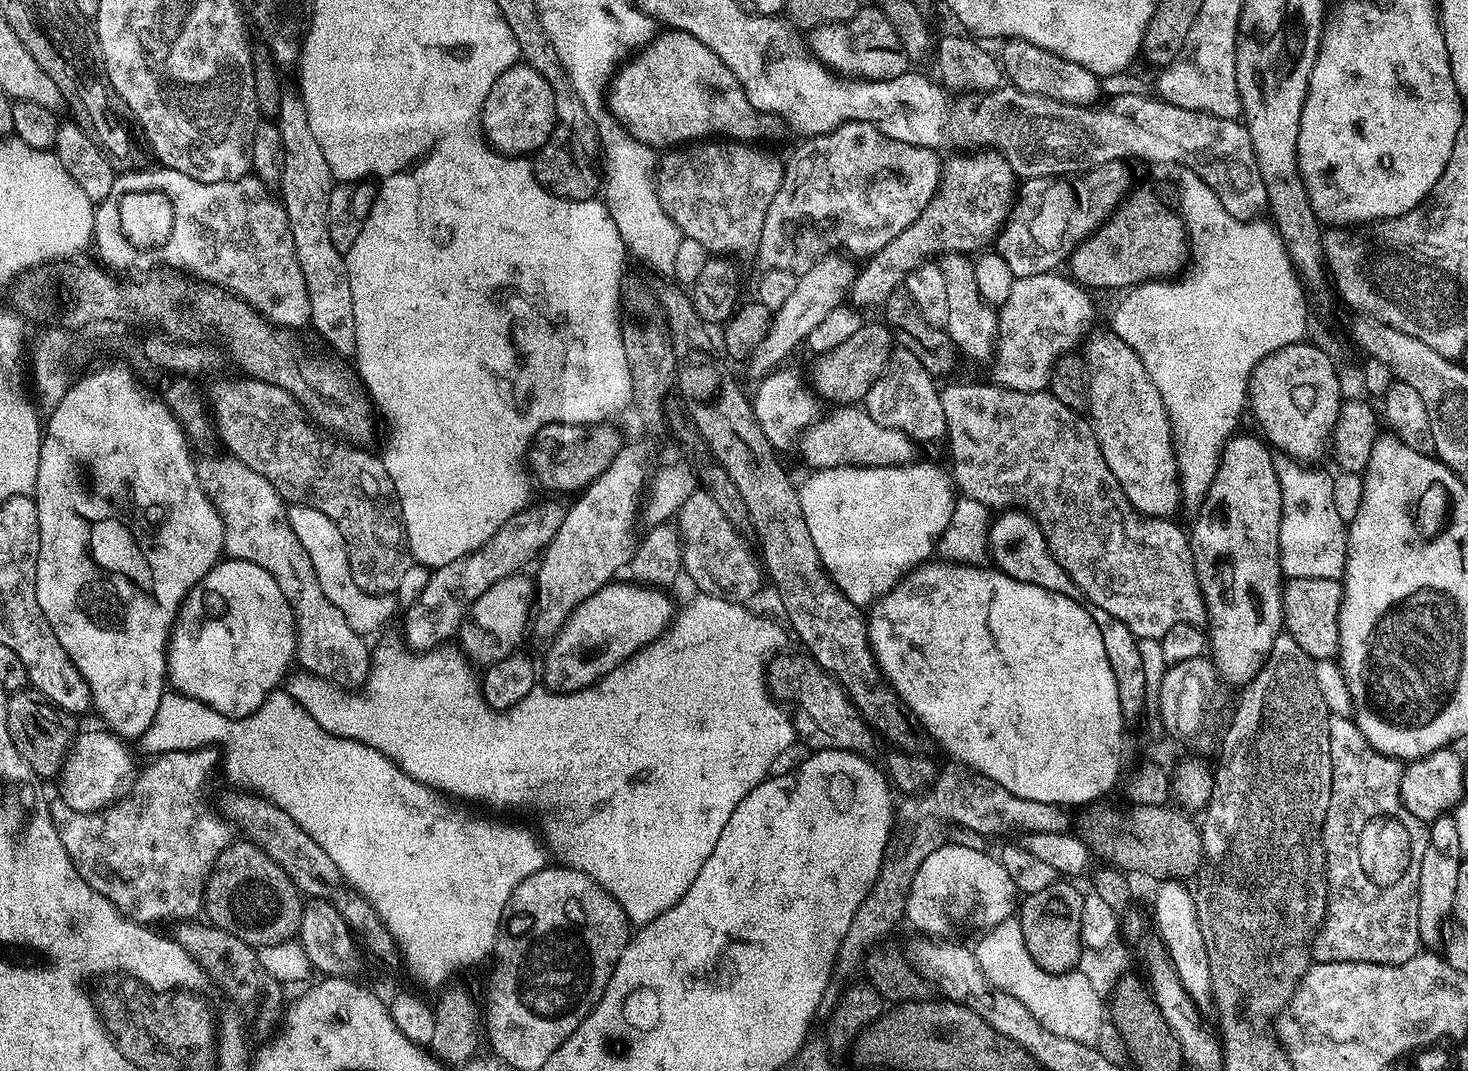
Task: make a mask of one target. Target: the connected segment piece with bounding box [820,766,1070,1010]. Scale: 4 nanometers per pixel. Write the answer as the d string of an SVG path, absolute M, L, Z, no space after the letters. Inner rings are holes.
M967 766L952 767L956 768L948 768L945 772L943 769L937 775L936 782L928 793L921 795L917 800L912 798L905 799L905 804L901 803L897 807L896 823L892 839L888 844L888 850L884 855L884 865L880 868L880 874L870 894L864 900L862 906L858 908L858 914L854 914L854 922L850 922L850 927L846 929L846 938L842 938L842 946L838 946L838 954L832 967L832 977L826 986L826 994L820 1003L821 1009L831 1010L835 1008L836 1003L841 998L842 989L849 983L847 980L859 968L861 971L865 967L868 957L887 941L884 939L895 930L896 923L905 919L908 894L912 887L914 874L921 862L930 854L934 854L934 850L938 850L945 839L946 832L944 834L943 830L940 829L940 824L948 823L950 824L949 826L965 828L970 830L973 837L976 838L980 838L980 836L1008 836L1011 832L1034 835L1058 834L1059 832L1069 831L1068 816L1064 813L1067 811L1061 805L1030 802L1030 798L1018 798L1018 794L1010 794L1010 790L1006 790L1006 786L998 786L998 782L986 778L981 772L975 772L974 769Z

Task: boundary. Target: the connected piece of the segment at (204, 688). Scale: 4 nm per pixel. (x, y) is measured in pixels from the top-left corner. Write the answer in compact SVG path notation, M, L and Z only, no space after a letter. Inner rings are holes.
M224 558L209 570L206 578L202 578L202 582L194 585L180 607L180 613L176 616L176 624L172 627L172 637L168 640L168 675L166 680L175 691L202 702L208 708L213 708L215 712L222 714L226 719L241 720L254 714L254 710L258 710L258 706L262 706L262 702L266 702L268 695L277 691L285 683L286 677L293 667L291 664L294 664L295 660L296 615L292 613L290 602L286 602L286 594L282 594L278 582L274 582L274 578L270 574L266 574L266 570L262 570L262 566L254 566L254 562Z

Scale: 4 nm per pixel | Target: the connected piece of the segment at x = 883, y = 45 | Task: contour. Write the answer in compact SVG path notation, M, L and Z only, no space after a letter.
M861 6L850 22L811 29L810 46L824 64L846 78L886 82L890 78L898 78L910 68L906 50L902 50L902 42L898 42L898 34L880 6Z

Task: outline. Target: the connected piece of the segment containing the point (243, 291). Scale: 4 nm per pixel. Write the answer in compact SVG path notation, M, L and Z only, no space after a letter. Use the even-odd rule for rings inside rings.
M141 166L135 170L121 171L110 186L110 194L106 194L106 198L95 205L92 244L94 252L96 248L101 262L105 264L103 267L108 270L117 268L122 272L120 274L124 274L127 268L140 268L145 263L144 259L138 256L134 234L128 234L128 224L114 210L114 196L111 194L142 190L154 182L164 191L166 208L170 213L170 223L167 225L162 246L162 258L159 261L161 265L169 264L174 268L172 270L179 270L184 274L189 272L208 284L217 284L217 289L245 302L264 320L279 329L300 330L303 324L307 325L310 321L310 298L306 294L306 278L302 278L302 266L298 266L298 258L294 254L294 240L290 238L290 226L284 213L284 205L274 195L273 189L255 174L245 174L236 180L203 184L173 168L155 167Z

